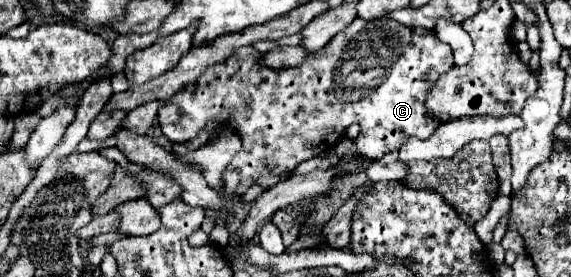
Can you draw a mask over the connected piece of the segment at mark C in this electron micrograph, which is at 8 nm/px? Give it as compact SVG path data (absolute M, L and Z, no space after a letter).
M355 18L339 32L339 36L333 36L319 52L309 54L305 62L295 68L273 70L261 66L259 52L253 46L235 50L227 60L213 64L207 68L207 72L203 72L203 76L199 76L199 80L187 88L181 88L171 100L167 100L165 106L159 108L159 124L171 142L191 140L205 128L209 120L219 120L221 124L231 126L241 136L243 150L237 152L227 166L223 188L229 194L243 196L253 184L259 184L265 190L273 188L283 178L291 176L301 162L331 150L353 122L361 126L357 150L371 160L379 160L387 152L399 150L411 136L427 140L441 122L437 116L427 112L425 100L439 76L451 70L451 66L451 46L443 44L433 32L403 26L391 18Z

